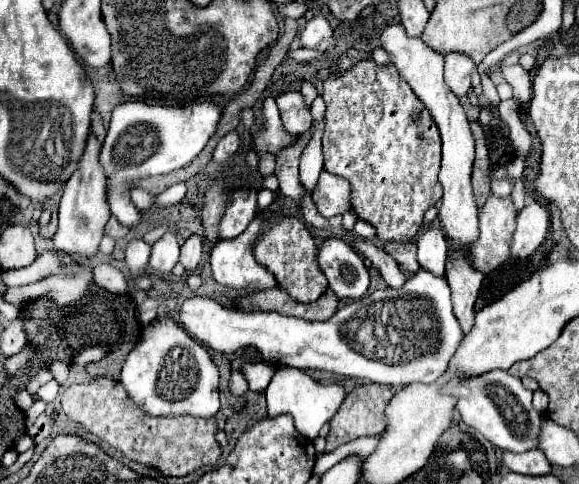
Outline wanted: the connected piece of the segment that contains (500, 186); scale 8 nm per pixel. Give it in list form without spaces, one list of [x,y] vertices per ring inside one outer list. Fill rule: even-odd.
[[[493,179],[491,181],[491,193],[499,195],[499,197],[511,195],[511,183],[507,179]]]

